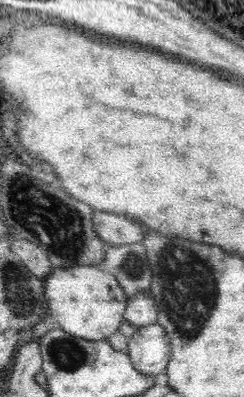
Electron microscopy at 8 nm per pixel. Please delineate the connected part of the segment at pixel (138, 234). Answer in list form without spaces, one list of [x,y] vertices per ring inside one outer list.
[[[94,210],[92,223],[98,238],[106,246],[133,245],[143,242],[145,237],[140,228],[141,224],[125,214]]]

